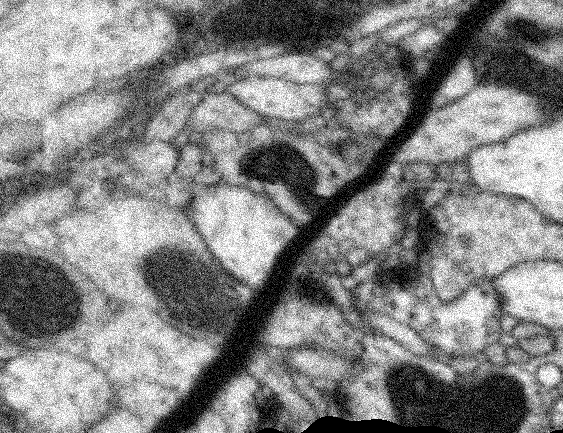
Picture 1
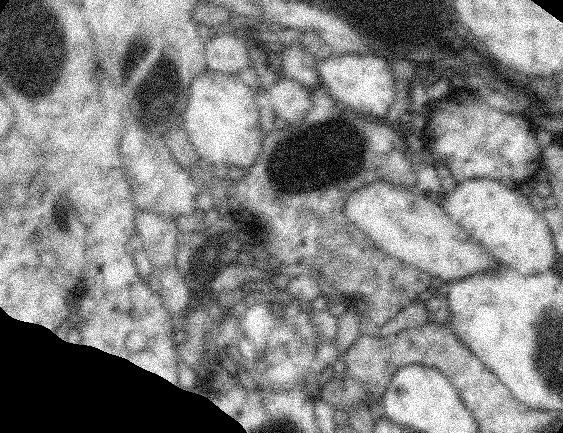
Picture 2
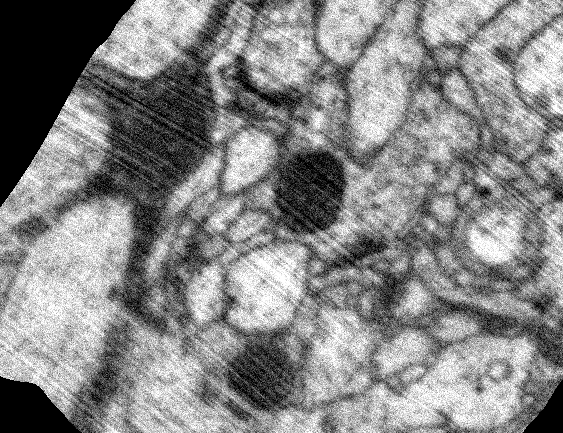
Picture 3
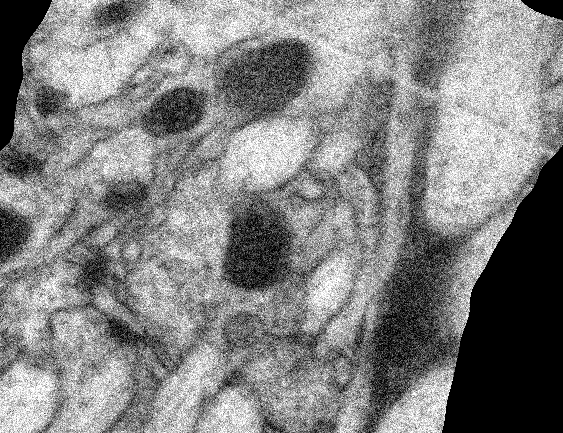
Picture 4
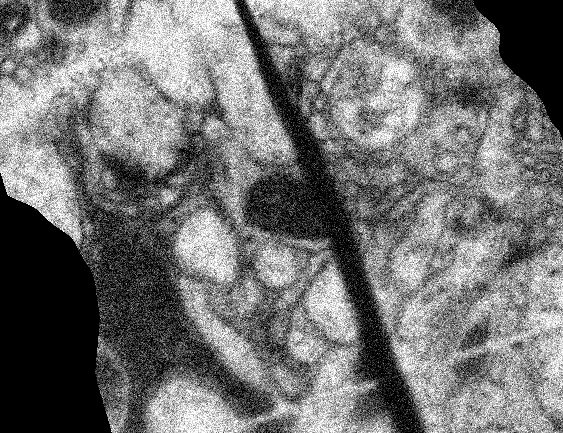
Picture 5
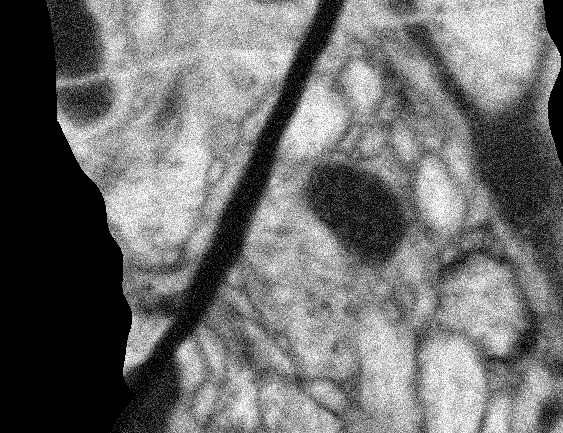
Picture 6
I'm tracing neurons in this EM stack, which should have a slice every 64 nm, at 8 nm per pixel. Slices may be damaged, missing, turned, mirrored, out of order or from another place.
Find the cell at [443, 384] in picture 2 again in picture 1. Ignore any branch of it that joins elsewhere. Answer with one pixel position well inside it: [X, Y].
[554, 294]

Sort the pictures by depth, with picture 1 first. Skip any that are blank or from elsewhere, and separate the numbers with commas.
1, 4, 6, 3, 2, 5

